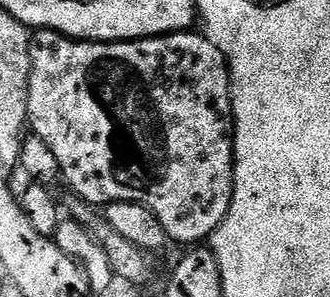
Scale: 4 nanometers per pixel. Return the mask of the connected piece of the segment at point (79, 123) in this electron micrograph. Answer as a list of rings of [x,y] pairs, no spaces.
[[[41,29],[32,36],[29,44],[31,57],[31,73],[29,74],[29,118],[27,120],[32,134],[37,135],[55,153],[55,161],[59,161],[61,179],[74,192],[76,198],[90,205],[104,205],[131,201],[151,209],[155,217],[159,217],[159,225],[163,225],[166,236],[177,243],[197,245],[208,240],[213,230],[227,217],[227,209],[231,209],[233,196],[233,94],[229,91],[229,66],[206,39],[204,34],[193,35],[192,30],[175,31],[172,35],[154,35],[152,39],[127,39],[120,43],[98,43],[96,41],[78,41],[68,35],[60,35],[58,31]]]

